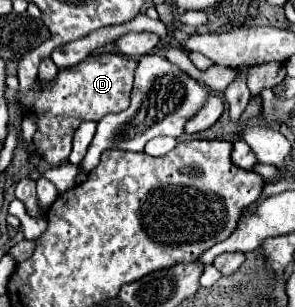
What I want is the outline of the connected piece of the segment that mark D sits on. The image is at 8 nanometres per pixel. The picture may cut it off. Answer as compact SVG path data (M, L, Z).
M90 54L90 58L82 60L80 64L68 70L60 70L52 84L40 82L38 90L20 98L20 110L30 106L38 114L38 130L34 134L34 144L48 164L58 166L68 160L74 130L82 122L98 122L110 112L122 112L128 108L134 70L136 60L132 58L120 54Z

